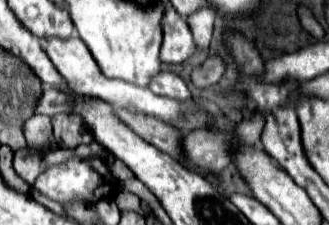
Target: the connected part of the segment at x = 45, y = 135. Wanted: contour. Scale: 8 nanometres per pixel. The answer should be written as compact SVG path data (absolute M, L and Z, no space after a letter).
M34 115L24 123L24 137L28 147L34 149L56 149L56 139L52 135L52 123L44 115Z

